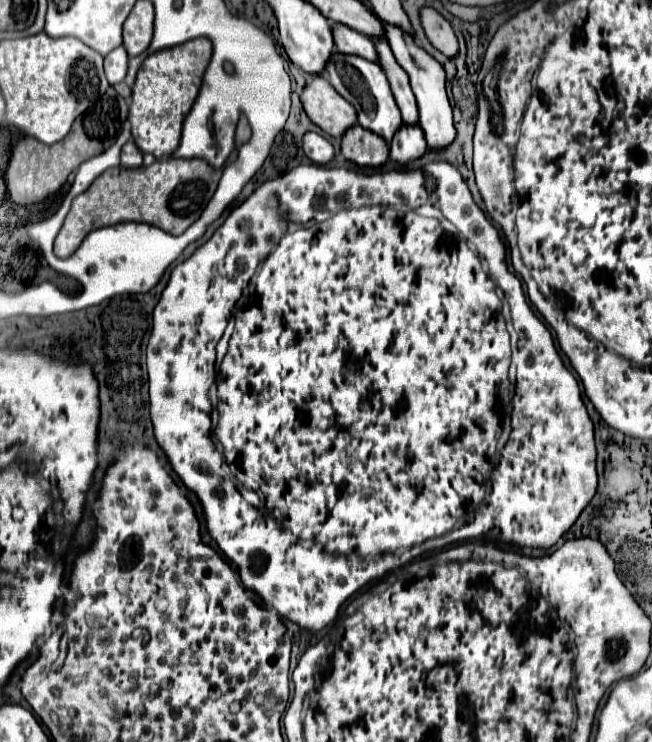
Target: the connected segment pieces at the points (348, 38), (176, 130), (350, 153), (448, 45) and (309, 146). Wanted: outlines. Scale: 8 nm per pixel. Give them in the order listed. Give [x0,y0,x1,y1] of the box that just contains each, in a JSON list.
[[334,25,380,63],[128,37,212,159],[342,125,388,167],[420,7,458,57],[304,131,334,165]]

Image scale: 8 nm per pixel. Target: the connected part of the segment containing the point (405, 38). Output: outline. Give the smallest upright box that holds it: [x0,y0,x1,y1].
[384,23,456,153]

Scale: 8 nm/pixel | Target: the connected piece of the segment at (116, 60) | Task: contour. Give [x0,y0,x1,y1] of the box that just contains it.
[104,47,128,85]

